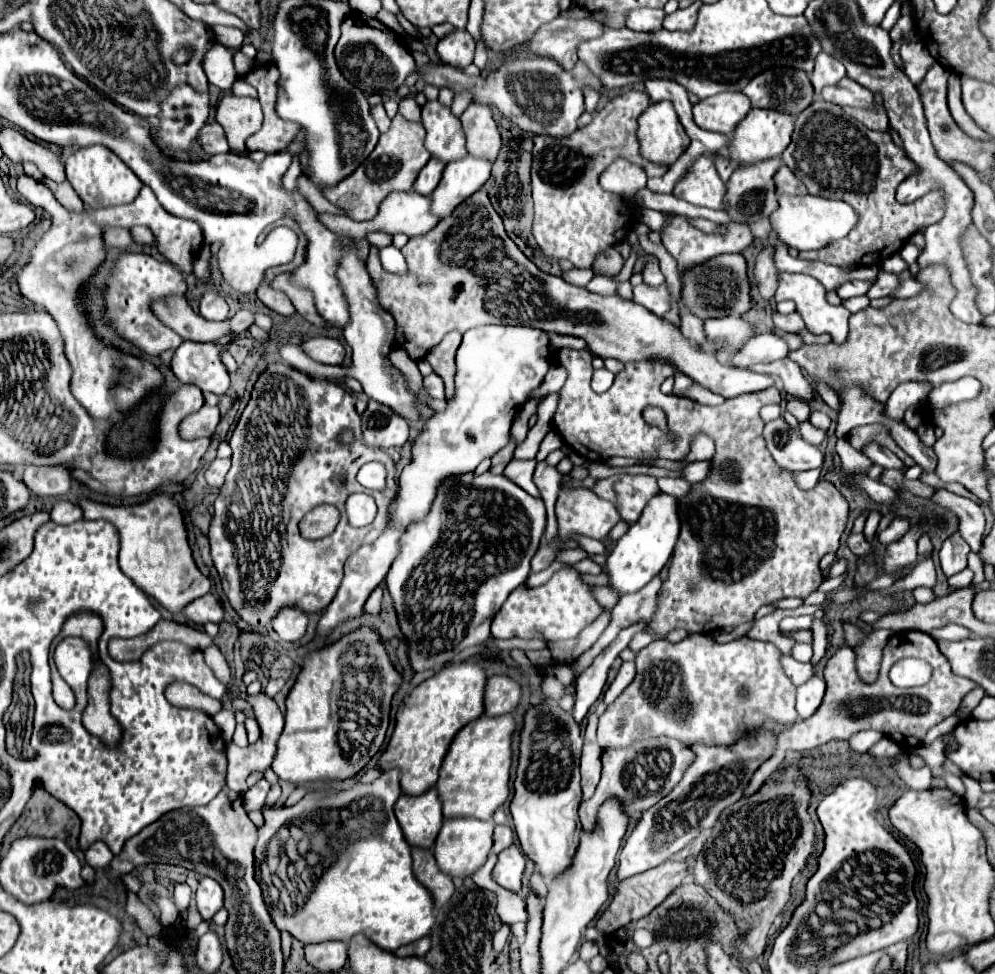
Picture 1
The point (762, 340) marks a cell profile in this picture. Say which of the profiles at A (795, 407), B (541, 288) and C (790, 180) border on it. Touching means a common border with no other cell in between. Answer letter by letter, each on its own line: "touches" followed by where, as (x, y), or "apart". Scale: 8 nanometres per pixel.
A: apart
B: touches (738, 367)
C: apart

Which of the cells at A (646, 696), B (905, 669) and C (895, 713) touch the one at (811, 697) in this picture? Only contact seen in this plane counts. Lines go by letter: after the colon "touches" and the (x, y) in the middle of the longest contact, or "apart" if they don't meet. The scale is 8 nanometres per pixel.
A: touches (794, 703)
B: apart
C: touches (821, 700)

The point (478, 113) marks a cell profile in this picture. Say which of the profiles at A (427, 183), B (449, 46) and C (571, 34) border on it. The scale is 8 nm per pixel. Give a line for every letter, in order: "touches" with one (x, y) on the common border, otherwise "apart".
A: apart
B: apart
C: apart

